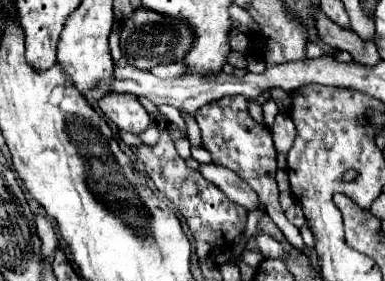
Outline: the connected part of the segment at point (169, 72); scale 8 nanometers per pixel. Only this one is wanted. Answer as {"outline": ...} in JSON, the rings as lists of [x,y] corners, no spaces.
{"outline":[[[179,61],[179,63],[169,63],[169,65],[159,65],[157,69],[153,69],[153,73],[157,77],[179,77],[179,75],[183,75],[187,71],[185,71],[183,61]]]}

